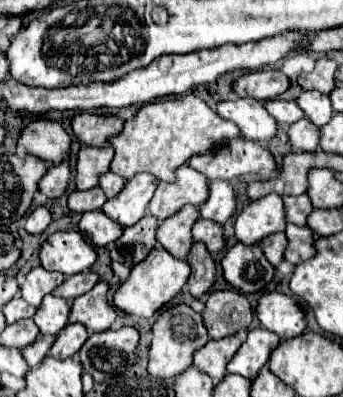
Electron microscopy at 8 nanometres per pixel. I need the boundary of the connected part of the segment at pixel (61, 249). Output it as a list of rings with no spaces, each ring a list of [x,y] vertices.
[[[54,232],[40,250],[42,266],[66,276],[90,270],[96,258],[96,248],[80,232]]]

